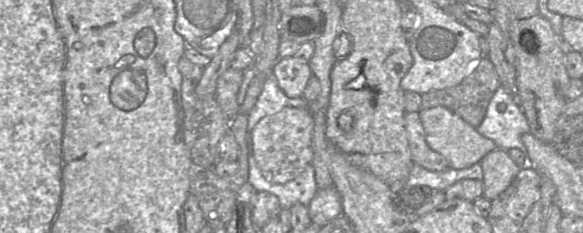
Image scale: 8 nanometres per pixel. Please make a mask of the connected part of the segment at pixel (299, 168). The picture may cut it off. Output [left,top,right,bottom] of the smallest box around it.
[252,107,314,184]

